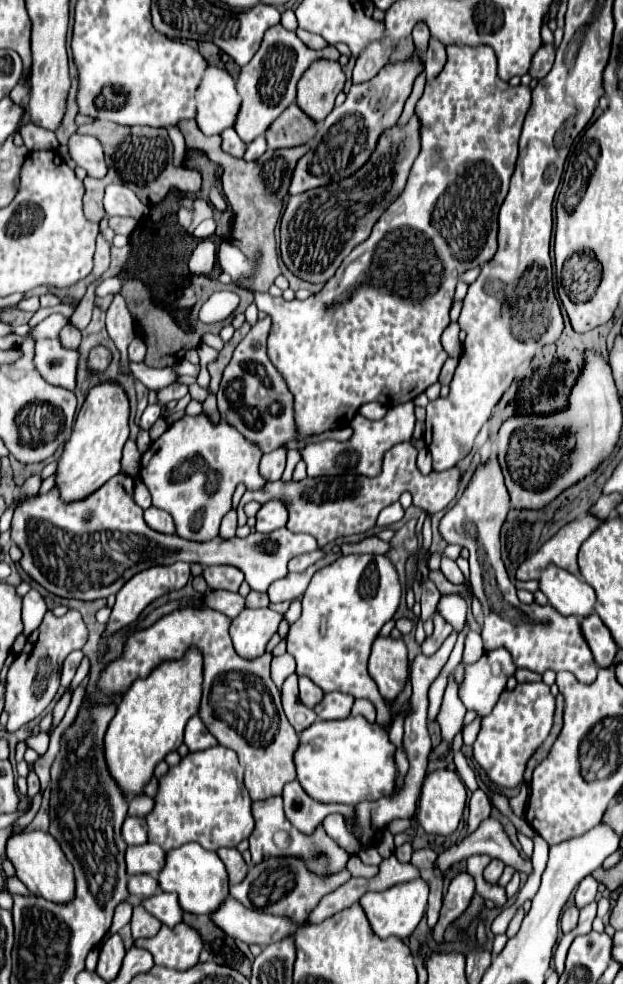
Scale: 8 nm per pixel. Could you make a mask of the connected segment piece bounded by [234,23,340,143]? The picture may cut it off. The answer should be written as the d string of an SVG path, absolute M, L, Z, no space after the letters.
M280 23L266 31L258 53L252 57L252 61L248 65L242 67L240 77L236 81L236 89L242 97L242 107L238 111L234 129L244 143L252 143L258 135L266 133L268 127L282 115L282 111L296 101L298 79L302 77L306 67L320 57L336 61L340 57L340 53L332 45L324 51L310 49L300 41L300 37L294 31L284 29Z

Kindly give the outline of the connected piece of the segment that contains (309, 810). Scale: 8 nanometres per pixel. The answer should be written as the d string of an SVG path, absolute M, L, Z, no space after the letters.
M290 781L284 787L282 797L284 797L284 813L286 813L288 821L302 833L312 833L316 829L316 825L322 823L322 819L330 813L340 813L347 821L355 815L354 807L324 805L324 803L314 801L310 795L304 793L304 789L298 781Z

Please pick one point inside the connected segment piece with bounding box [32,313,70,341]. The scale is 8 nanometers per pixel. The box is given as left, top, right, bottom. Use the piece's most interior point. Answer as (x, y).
(51, 326)

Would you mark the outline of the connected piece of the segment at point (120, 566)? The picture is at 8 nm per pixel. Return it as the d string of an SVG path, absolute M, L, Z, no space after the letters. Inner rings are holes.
M116 475L108 483L104 483L104 487L100 487L98 491L94 491L92 495L80 501L64 503L58 487L52 487L44 495L38 493L38 495L18 501L14 507L14 517L12 517L12 541L24 553L24 557L20 559L20 567L46 591L60 597L72 597L72 599L82 599L82 601L94 601L100 597L114 595L138 571L144 571L146 567L152 567L152 565L170 565L176 561L200 563L204 567L206 565L234 565L246 575L246 581L254 591L266 591L274 581L288 575L288 561L292 557L320 549L314 537L304 535L304 533L296 535L296 533L290 533L288 529L278 529L268 535L250 533L244 539L216 537L208 543L194 543L178 535L156 533L154 529L146 525L142 517L142 509L132 501L132 491L134 491L134 479L128 475ZM86 515L90 515L90 521L84 519Z

